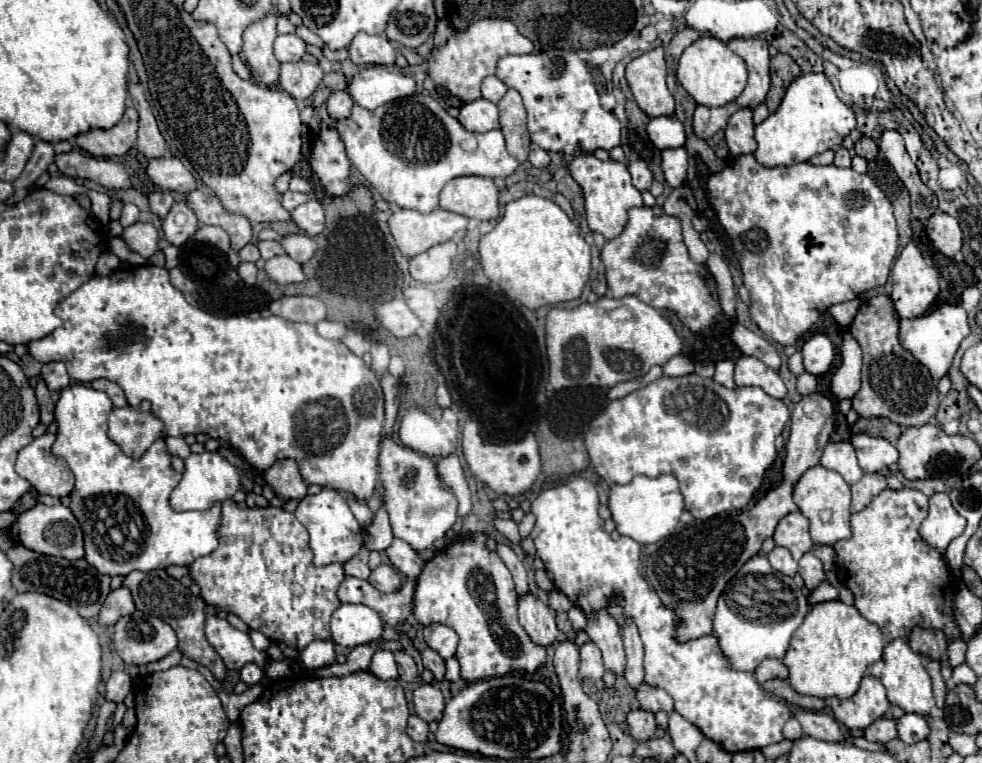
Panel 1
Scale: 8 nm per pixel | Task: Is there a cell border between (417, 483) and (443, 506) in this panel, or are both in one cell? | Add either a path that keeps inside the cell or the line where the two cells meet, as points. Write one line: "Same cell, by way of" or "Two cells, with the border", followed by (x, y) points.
Same cell, by way of (431, 491)

